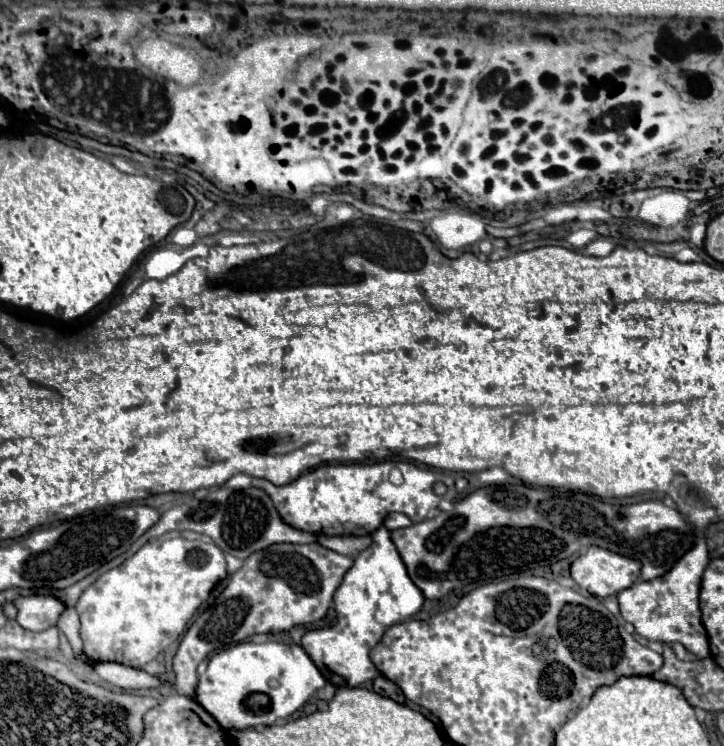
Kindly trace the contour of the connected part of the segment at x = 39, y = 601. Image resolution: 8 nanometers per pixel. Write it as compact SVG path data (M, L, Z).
M34 594L20 596L14 600L18 610L16 622L26 630L48 630L56 626L60 614L64 612L64 604L52 594Z

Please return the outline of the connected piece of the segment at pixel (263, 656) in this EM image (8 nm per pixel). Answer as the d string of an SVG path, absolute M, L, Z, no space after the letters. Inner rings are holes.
M240 642L210 658L194 698L224 730L248 730L288 718L324 684L326 678L298 644Z

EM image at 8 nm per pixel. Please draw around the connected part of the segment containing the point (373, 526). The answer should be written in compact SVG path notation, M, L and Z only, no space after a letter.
M376 462L376 464L324 464L302 472L296 480L284 486L274 486L268 480L252 478L252 486L268 492L280 518L304 532L328 536L368 536L378 530L390 512L402 512L420 522L430 508L436 508L442 496L434 494L434 482L446 484L446 500L456 500L454 478L446 472L424 470L410 462Z

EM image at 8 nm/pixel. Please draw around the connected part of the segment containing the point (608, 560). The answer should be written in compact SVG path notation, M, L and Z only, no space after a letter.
M590 546L572 562L570 574L582 590L592 596L606 598L630 588L640 578L640 562Z

